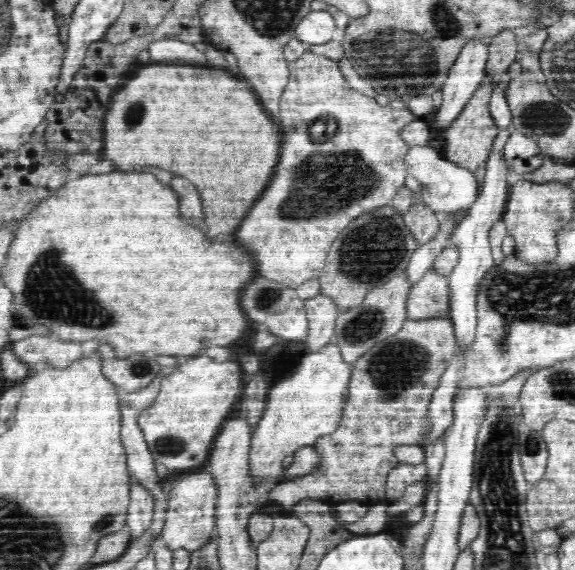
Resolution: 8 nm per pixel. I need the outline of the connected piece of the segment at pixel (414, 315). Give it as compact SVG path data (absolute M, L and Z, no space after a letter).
M435 267L429 268L419 283L414 283L406 301L407 318L416 322L434 319L449 319L450 288L449 276Z

